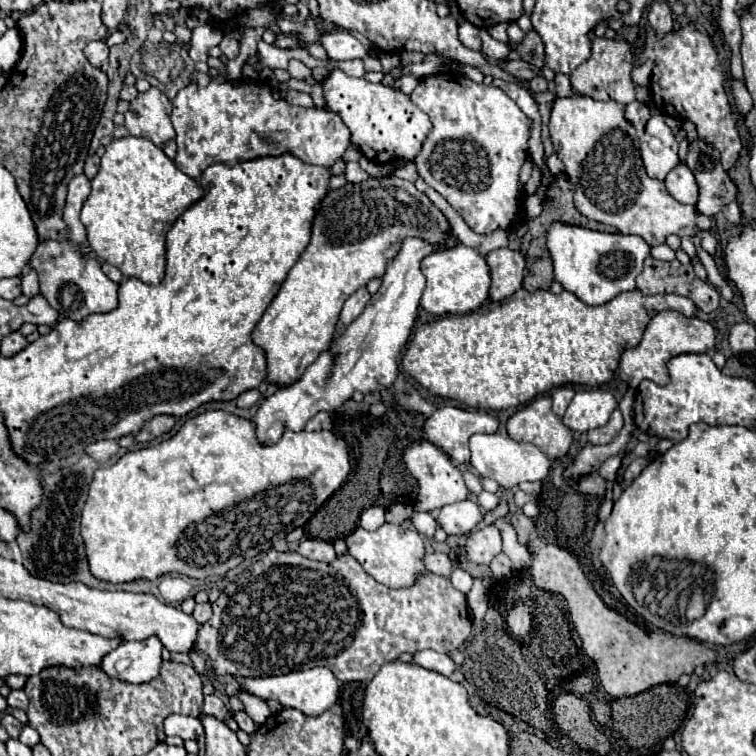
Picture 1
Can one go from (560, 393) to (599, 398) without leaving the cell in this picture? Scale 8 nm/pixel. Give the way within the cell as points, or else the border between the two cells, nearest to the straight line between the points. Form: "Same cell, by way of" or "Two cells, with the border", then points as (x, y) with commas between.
Two cells, with the border (562, 417), (565, 415), (565, 412), (567, 411), (567, 408), (569, 407), (569, 404), (571, 403), (573, 396), (575, 396), (577, 388)

